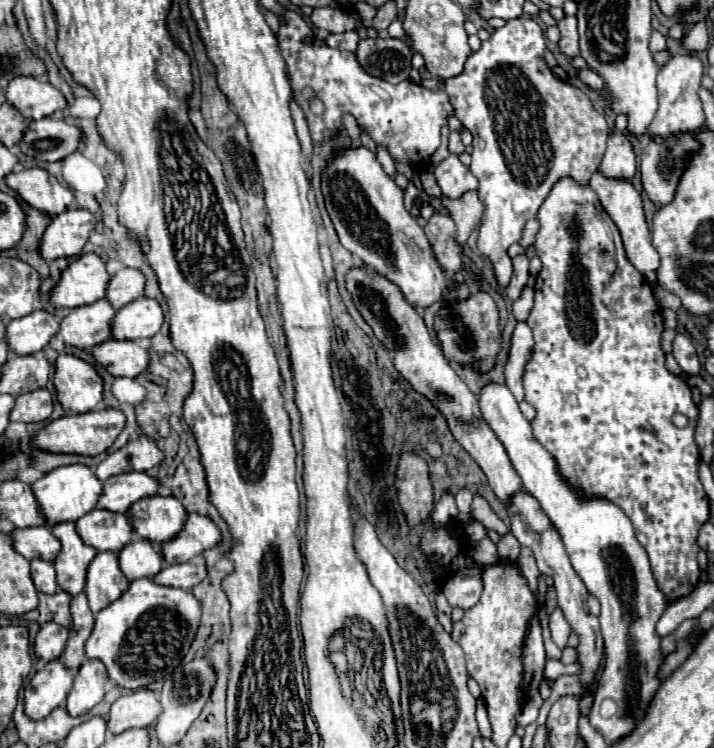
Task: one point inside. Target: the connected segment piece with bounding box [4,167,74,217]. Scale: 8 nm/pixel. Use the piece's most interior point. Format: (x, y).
(36, 186)

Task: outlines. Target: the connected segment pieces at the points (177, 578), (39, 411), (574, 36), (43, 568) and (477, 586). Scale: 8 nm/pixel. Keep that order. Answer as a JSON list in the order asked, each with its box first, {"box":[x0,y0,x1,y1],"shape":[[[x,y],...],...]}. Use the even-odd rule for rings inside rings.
[{"box":[152,563,206,589],"shape":[[[178,563],[178,565],[168,565],[152,581],[158,585],[168,585],[168,587],[178,587],[178,589],[192,589],[206,577],[206,565],[204,563]]]},{"box":[10,389,54,421],"shape":[[[38,389],[32,393],[24,393],[16,397],[16,403],[10,413],[10,421],[46,421],[52,413],[54,399],[46,389]]]},{"box":[558,15,580,57],"shape":[[[566,15],[562,21],[558,21],[558,29],[560,29],[560,41],[558,41],[560,51],[562,51],[564,55],[568,55],[568,57],[580,55],[576,17],[574,17],[574,15]]]},{"box":[30,559,58,593],"shape":[[[32,559],[30,561],[30,577],[34,581],[34,587],[42,593],[56,593],[58,585],[56,585],[56,571],[52,569],[50,561],[44,559]]]},{"box":[442,569,482,609],"shape":[[[464,569],[446,579],[442,585],[442,593],[446,595],[450,607],[470,609],[480,601],[482,593],[482,577],[478,569]]]}]

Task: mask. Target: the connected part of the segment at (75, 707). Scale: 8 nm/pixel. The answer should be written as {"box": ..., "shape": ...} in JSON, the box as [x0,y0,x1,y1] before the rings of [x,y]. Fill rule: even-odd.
{"box":[64,659,108,717],"shape":[[[86,659],[74,677],[72,691],[64,705],[68,715],[80,717],[88,713],[96,703],[100,703],[104,697],[106,681],[108,675],[104,673],[104,665],[96,659]]]}

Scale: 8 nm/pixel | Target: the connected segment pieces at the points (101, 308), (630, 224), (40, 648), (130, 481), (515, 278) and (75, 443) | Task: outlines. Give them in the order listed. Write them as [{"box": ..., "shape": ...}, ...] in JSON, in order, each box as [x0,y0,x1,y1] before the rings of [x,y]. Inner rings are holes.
[{"box":[56,299,116,349],"shape":[[[108,299],[76,307],[62,319],[56,337],[78,349],[92,349],[110,339],[110,323],[114,313],[116,309],[108,303]]]},{"box":[590,173,660,289],"shape":[[[594,173],[592,175],[592,181],[590,181],[590,189],[598,195],[604,211],[612,217],[612,221],[616,223],[620,235],[622,235],[622,241],[624,241],[624,249],[626,249],[626,257],[628,261],[648,279],[648,283],[656,289],[658,283],[656,283],[656,271],[660,267],[660,255],[658,251],[652,247],[652,237],[650,237],[650,231],[648,231],[648,225],[646,225],[646,219],[644,219],[644,211],[642,211],[642,199],[640,199],[640,193],[634,189],[634,185],[630,181],[608,181],[606,177],[602,177],[600,173]]]},{"box":[34,621,70,661],"shape":[[[54,621],[44,623],[34,639],[34,653],[38,655],[38,659],[42,661],[60,659],[60,655],[64,653],[64,645],[68,641],[68,633],[70,629],[60,627]]]},{"box":[96,473,158,513],"shape":[[[120,473],[104,481],[96,509],[124,513],[132,503],[158,491],[158,481],[148,473]]]},{"box":[506,255,528,301],"shape":[[[518,255],[512,259],[514,261],[514,273],[512,273],[512,279],[510,279],[510,285],[506,287],[506,295],[510,301],[516,301],[522,293],[522,289],[526,287],[526,281],[528,281],[528,257],[526,255]]]},{"box":[32,409,126,457],"shape":[[[102,409],[102,411],[90,411],[90,413],[82,413],[82,415],[64,415],[60,419],[50,421],[44,429],[40,429],[34,437],[32,437],[32,445],[48,451],[48,453],[66,453],[66,455],[90,455],[96,457],[100,453],[104,453],[114,439],[120,435],[120,431],[124,429],[126,417],[120,409]]]}]

